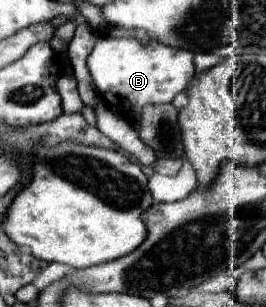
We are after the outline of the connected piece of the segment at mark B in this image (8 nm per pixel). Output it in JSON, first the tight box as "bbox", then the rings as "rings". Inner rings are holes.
{"bbox":[87,37,195,119],"rings":[[[99,37],[95,49],[87,57],[87,67],[101,97],[111,107],[125,109],[135,119],[141,117],[143,105],[173,101],[179,91],[187,89],[189,81],[195,75],[191,51],[175,49],[155,39],[151,39],[149,45],[141,45],[133,37]]]}

